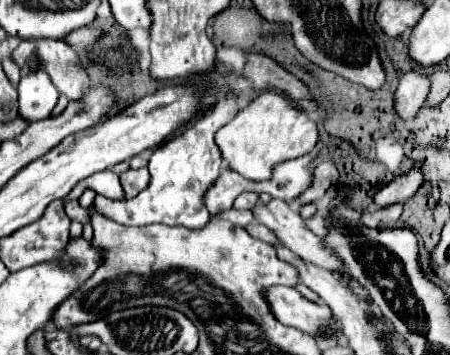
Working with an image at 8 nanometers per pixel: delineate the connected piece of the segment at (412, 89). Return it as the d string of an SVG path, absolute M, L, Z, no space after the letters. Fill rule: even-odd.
M414 71L400 77L400 85L394 93L394 111L400 119L410 121L418 115L422 103L426 101L430 81Z

